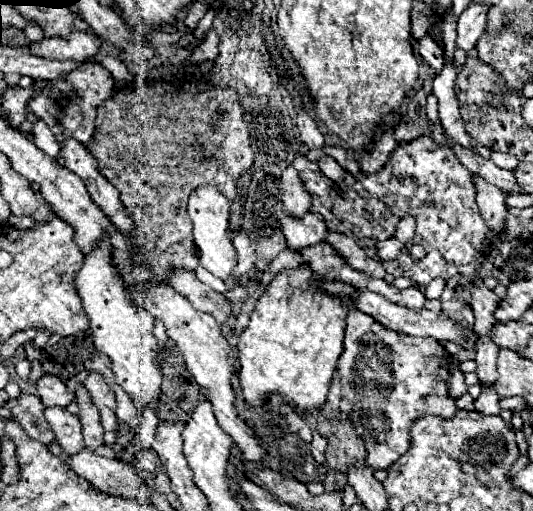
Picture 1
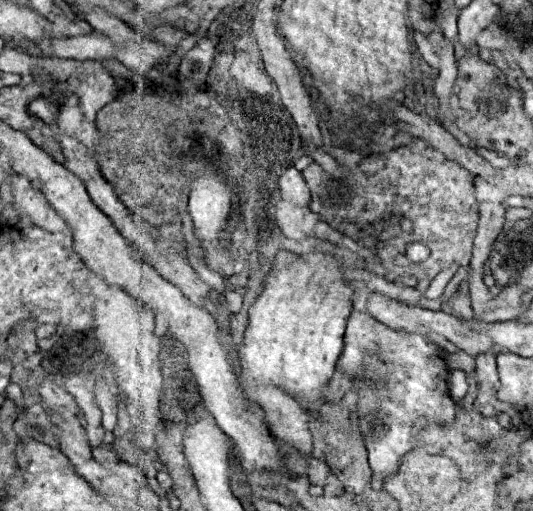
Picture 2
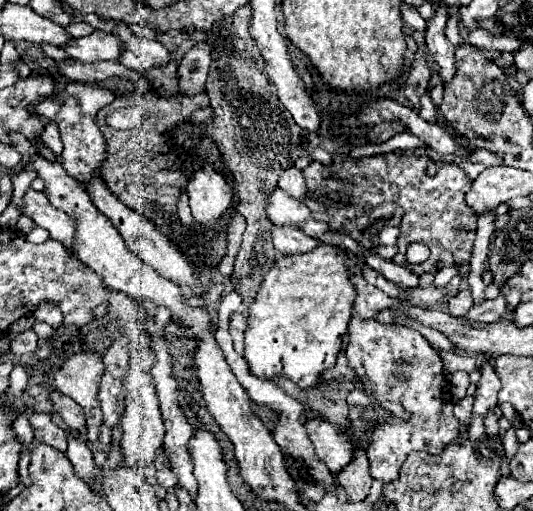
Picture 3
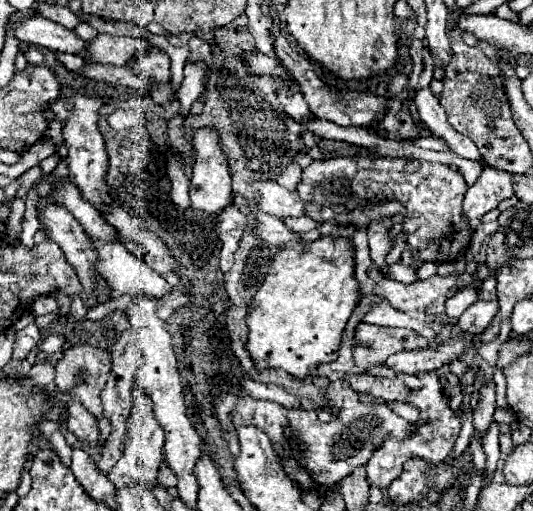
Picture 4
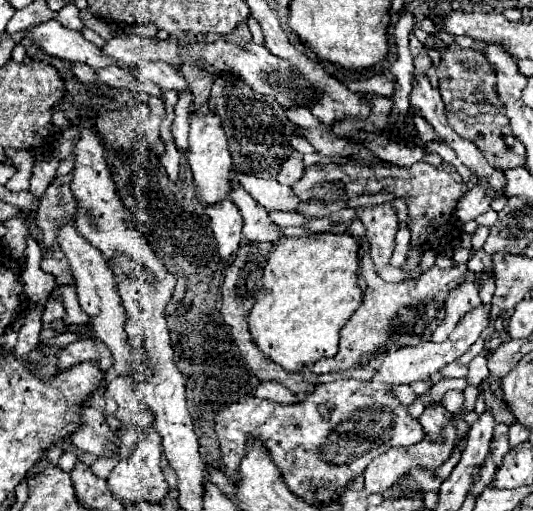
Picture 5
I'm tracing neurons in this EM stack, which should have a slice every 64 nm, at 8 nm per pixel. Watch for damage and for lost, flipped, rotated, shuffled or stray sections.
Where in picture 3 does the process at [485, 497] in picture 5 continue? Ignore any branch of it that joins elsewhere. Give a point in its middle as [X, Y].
[510, 492]

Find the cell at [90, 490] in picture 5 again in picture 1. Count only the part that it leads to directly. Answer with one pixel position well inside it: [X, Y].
[66, 427]

